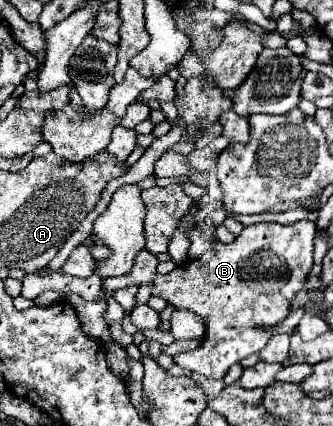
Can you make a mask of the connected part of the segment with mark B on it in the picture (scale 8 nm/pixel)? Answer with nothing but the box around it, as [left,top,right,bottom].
[102,221,316,379]

